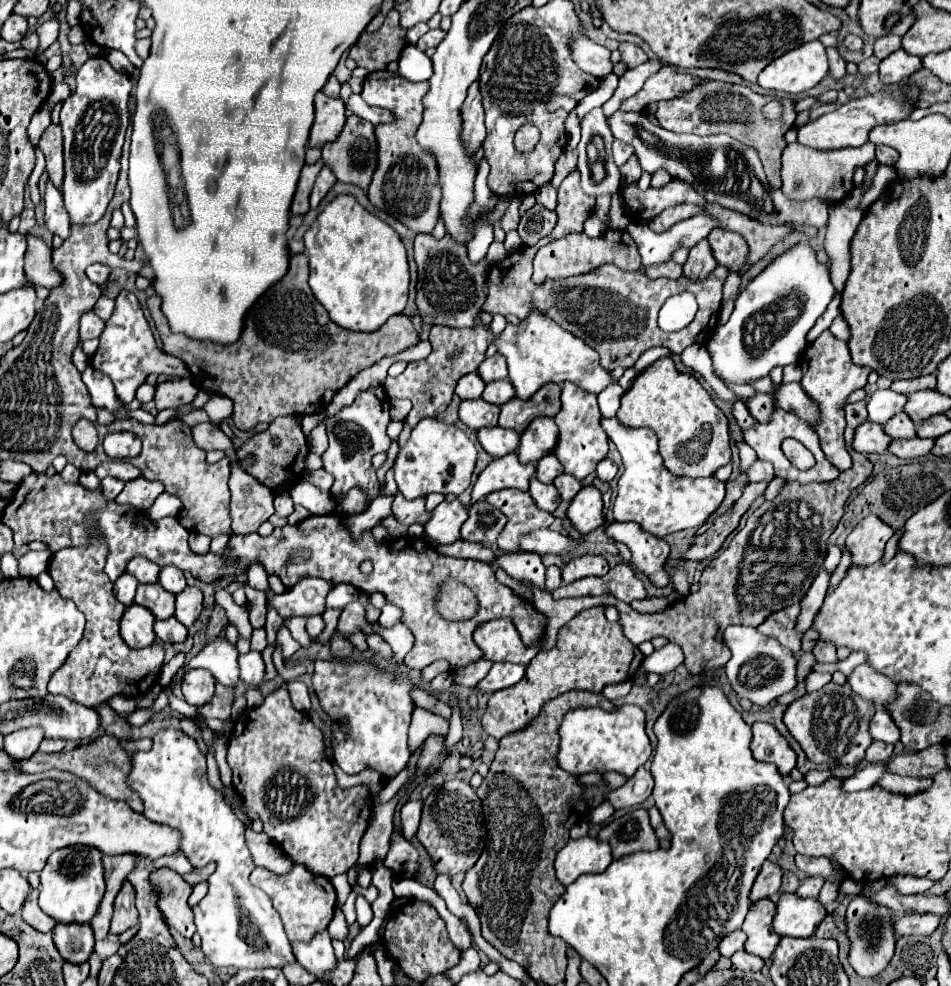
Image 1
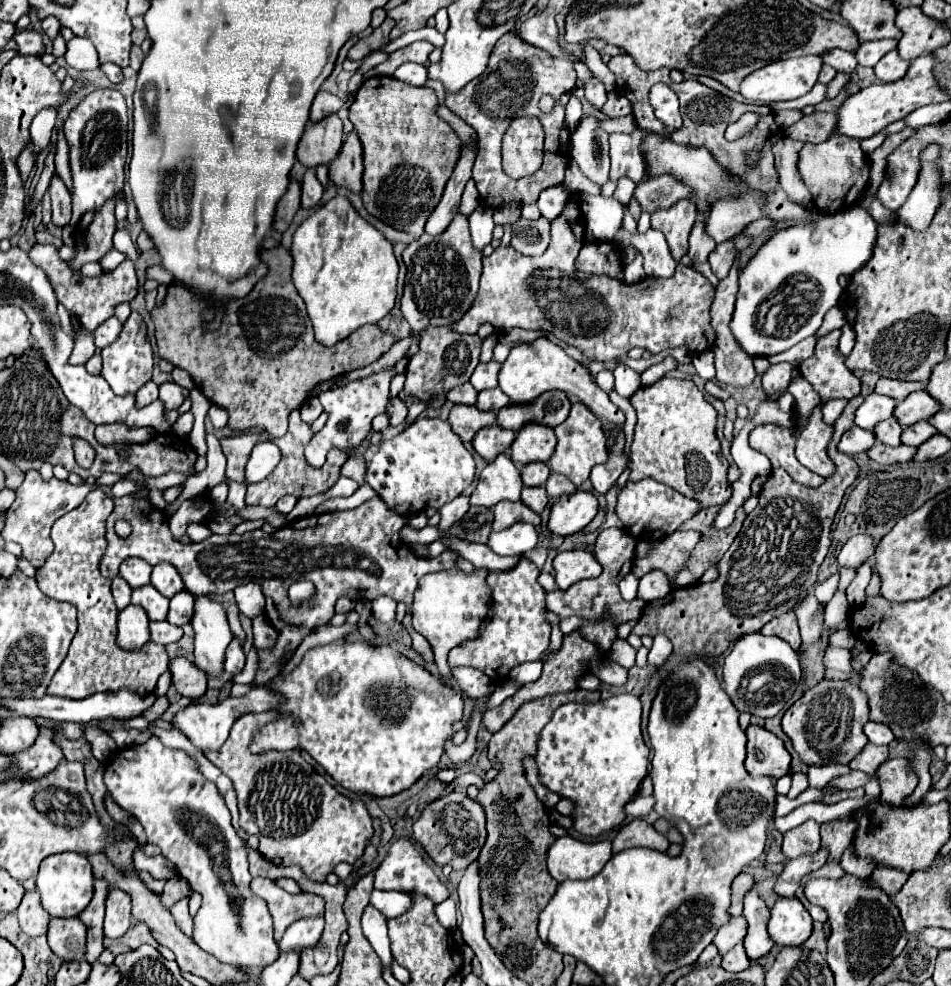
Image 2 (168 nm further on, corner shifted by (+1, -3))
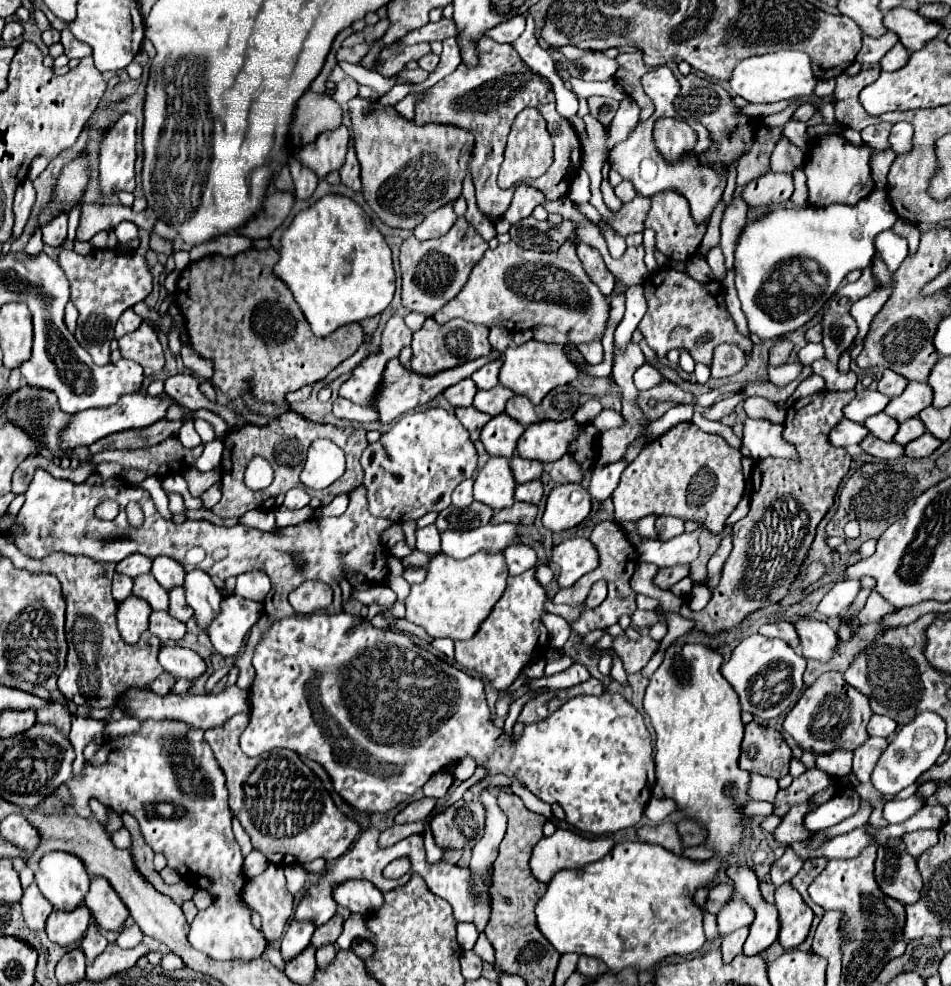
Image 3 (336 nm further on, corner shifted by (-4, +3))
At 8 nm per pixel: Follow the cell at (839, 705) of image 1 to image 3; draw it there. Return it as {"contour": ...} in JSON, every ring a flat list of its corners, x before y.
{"contour":[[830,671,820,675,818,681,802,693,798,703,786,715,784,729,804,751,812,751,814,755,830,753,834,749,854,751,868,739,866,725,870,717,872,709,868,697,864,697,858,689,848,685,840,673]]}

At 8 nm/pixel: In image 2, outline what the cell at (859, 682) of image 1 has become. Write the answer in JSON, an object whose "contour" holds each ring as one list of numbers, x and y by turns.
{"contour":[[827,645,823,651,823,665,827,669,839,669,839,671,849,671,851,669,851,653,841,647]]}

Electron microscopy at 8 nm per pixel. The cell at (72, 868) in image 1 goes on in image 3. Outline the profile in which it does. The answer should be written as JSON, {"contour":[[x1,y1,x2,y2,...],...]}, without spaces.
{"contour":[[52,851,38,861,34,875,42,895,56,909,72,911,84,903,90,875,76,855]]}

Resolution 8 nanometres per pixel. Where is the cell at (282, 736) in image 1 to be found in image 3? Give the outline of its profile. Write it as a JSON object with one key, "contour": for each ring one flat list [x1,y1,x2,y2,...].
{"contour":[[238,713,222,727,208,729,204,739,212,747,230,791,230,809,246,829,252,845,274,865,302,865,330,855,330,861,348,851,362,833,356,819,344,815,324,789,320,777,300,759,298,753,282,749,260,757,248,757,240,749,240,735,250,721,248,713]]}

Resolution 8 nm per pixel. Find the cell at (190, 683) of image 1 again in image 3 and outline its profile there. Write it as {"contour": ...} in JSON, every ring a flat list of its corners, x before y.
{"contour":[[166,643,158,653,158,661,164,671,172,673,172,677,176,679,194,681,206,673,204,659,196,651,180,647,176,643]]}

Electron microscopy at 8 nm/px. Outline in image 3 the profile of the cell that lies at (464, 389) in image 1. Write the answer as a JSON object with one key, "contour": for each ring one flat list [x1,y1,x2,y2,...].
{"contour":[[462,379,460,383,448,387,448,389,444,391,444,397,446,397,454,407,470,407,476,393,478,393,478,387,474,385,474,381,472,381,472,379]]}

